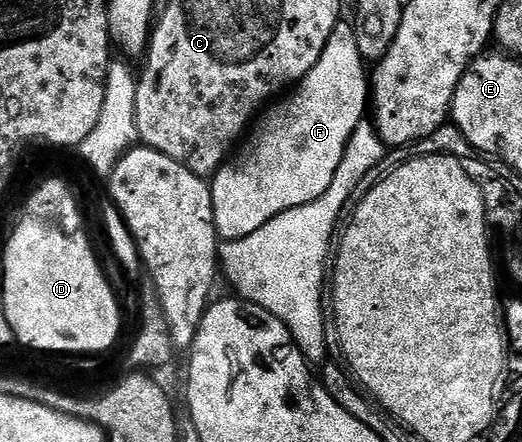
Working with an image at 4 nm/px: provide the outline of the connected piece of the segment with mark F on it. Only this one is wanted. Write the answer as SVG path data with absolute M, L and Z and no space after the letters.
M340 22L336 26L336 30L332 30L332 38L328 38L328 46L324 48L324 54L320 54L320 62L316 62L316 66L312 66L312 70L308 70L308 74L303 80L298 81L293 91L291 91L285 98L282 98L287 98L287 100L279 99L277 102L271 103L269 107L267 107L265 111L257 117L252 131L245 137L244 143L241 147L239 147L237 151L227 159L226 163L214 173L212 183L210 184L210 193L212 194L212 206L214 207L216 230L223 241L239 240L248 234L256 234L256 230L260 230L260 226L264 226L272 218L276 218L280 214L284 214L296 206L308 206L308 202L316 202L316 198L320 198L320 194L324 194L324 190L328 190L328 186L332 186L332 178L336 178L336 170L344 158L344 150L348 146L348 138L352 138L356 126L363 123L365 116L362 115L364 115L365 112L367 115L368 101L372 96L372 88L368 83L368 64L367 61L362 59L360 46L356 46L356 38L358 35L354 33L354 24L350 22L348 22L348 24L346 23L347 22Z

